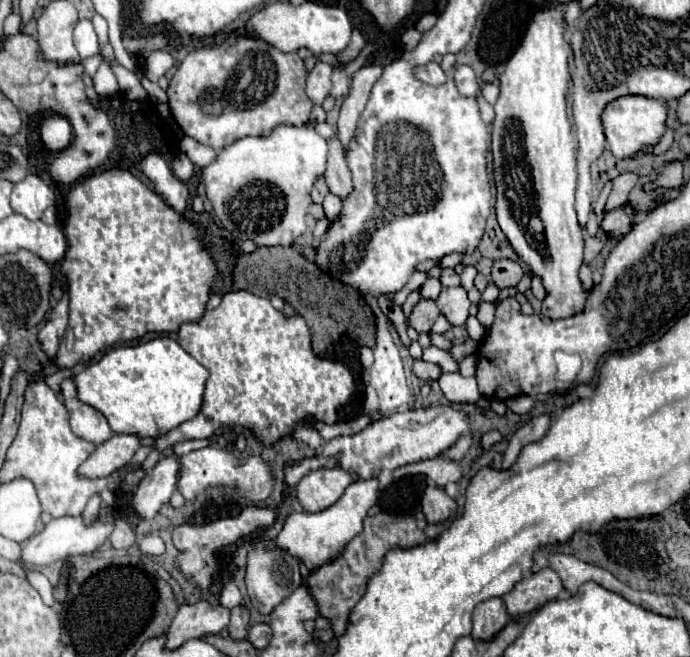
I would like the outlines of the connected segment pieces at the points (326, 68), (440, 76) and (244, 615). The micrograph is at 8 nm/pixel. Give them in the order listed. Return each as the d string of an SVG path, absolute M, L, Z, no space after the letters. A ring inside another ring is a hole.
M316 62L316 66L308 74L308 86L306 86L308 98L324 100L332 88L330 76L332 76L332 66L324 64L324 62Z
M430 62L428 66L418 68L416 76L418 76L420 80L428 82L428 84L434 84L434 86L436 86L436 84L444 84L444 82L446 82L446 74L444 74L444 70L442 70L436 62Z
M236 606L232 608L232 616L230 616L230 624L228 624L228 632L234 640L244 640L246 632L248 632L248 608L246 606Z

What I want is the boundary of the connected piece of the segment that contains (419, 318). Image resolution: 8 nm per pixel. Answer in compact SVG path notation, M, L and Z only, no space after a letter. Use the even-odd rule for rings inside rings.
M420 300L412 314L408 316L408 324L416 330L416 332L430 332L434 320L440 316L440 310L436 306L434 300Z

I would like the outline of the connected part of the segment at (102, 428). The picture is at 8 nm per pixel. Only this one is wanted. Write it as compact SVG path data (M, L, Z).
M72 378L62 382L62 396L64 396L66 410L70 414L72 432L76 436L80 436L88 442L94 442L94 444L102 444L112 436L112 430L110 430L106 418L102 416L102 412L98 412L96 408L78 400L76 384Z

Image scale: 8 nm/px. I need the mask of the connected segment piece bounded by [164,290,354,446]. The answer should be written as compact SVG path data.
M248 290L226 292L218 308L206 310L198 322L182 324L178 330L178 342L210 372L210 376L206 380L200 414L172 428L164 436L168 446L182 440L210 438L222 424L250 428L258 440L272 444L278 438L292 434L296 422L308 416L334 424L338 420L338 408L354 394L354 378L350 370L336 360L320 360L312 352L310 330L300 316L284 318L284 314L270 304L270 298L256 296Z

